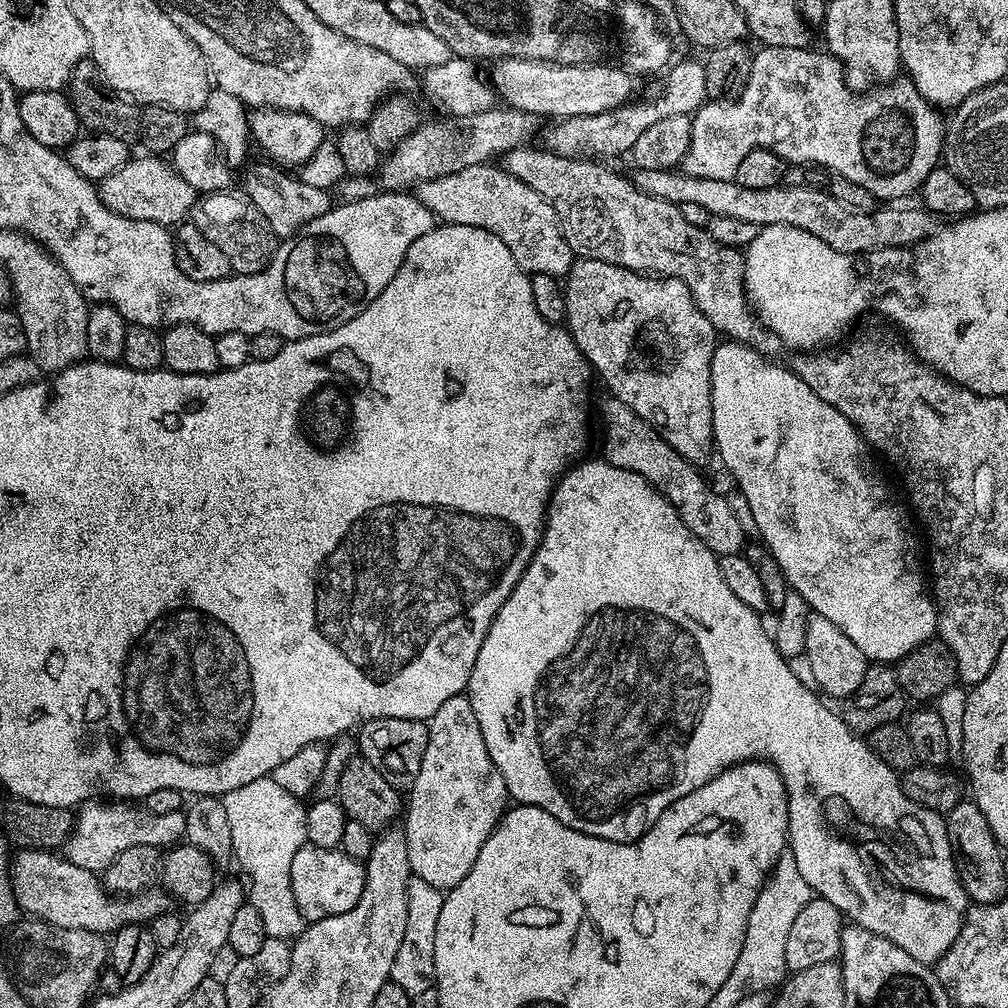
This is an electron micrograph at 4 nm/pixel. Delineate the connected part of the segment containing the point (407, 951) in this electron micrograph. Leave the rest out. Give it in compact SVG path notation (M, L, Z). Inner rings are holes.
M411 879L405 891L406 928L403 930L402 942L391 967L389 979L406 990L408 996L419 998L427 989L433 987L435 972L433 970L434 938L437 932L438 916L444 904L443 893L426 882Z

